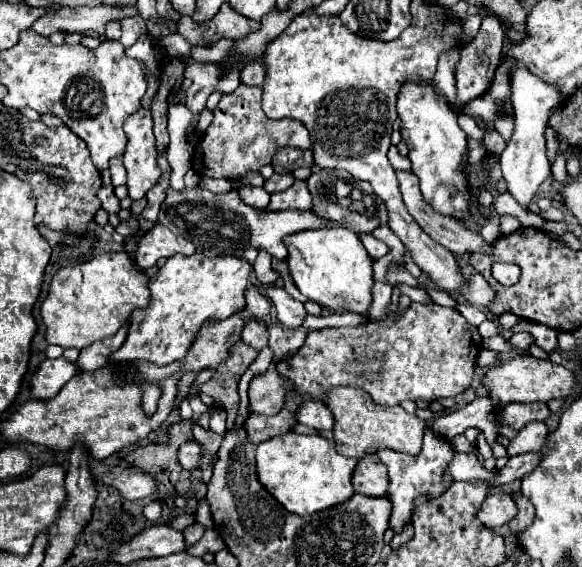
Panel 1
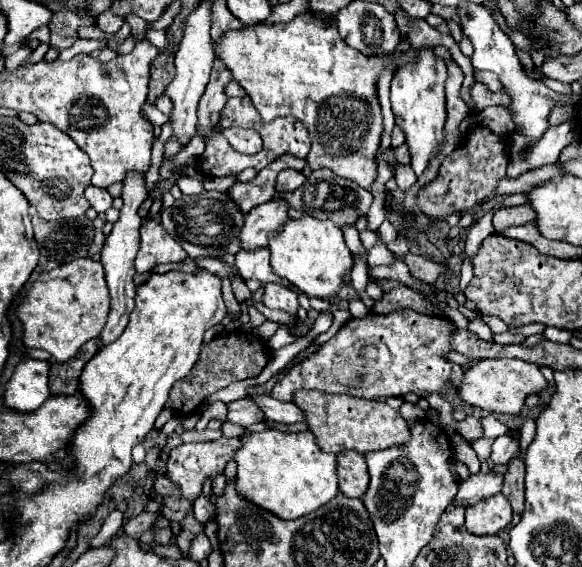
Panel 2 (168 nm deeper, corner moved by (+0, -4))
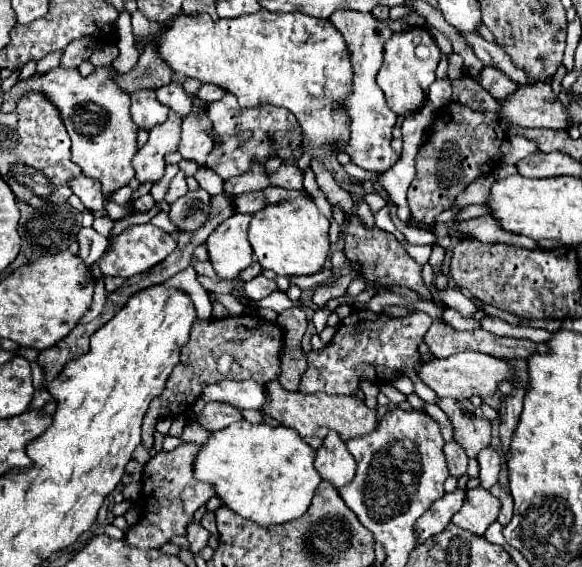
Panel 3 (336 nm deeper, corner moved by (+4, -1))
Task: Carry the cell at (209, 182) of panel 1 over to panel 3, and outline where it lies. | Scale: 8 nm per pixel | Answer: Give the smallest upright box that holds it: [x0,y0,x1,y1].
[166,171,188,203]

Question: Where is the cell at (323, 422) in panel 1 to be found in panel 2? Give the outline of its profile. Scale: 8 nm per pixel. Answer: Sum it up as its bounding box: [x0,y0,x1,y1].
[250,394,304,424]

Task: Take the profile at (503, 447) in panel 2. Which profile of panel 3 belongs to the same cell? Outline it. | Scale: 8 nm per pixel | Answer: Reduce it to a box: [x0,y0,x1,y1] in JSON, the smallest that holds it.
[478,447,502,489]

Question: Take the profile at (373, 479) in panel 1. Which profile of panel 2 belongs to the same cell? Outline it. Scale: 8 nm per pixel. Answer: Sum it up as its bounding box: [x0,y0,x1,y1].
[336,450,368,498]

